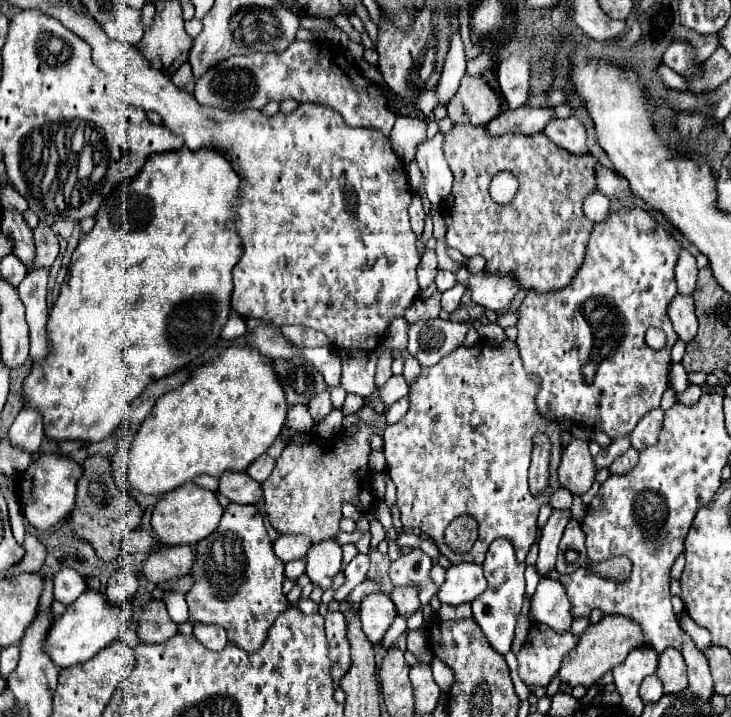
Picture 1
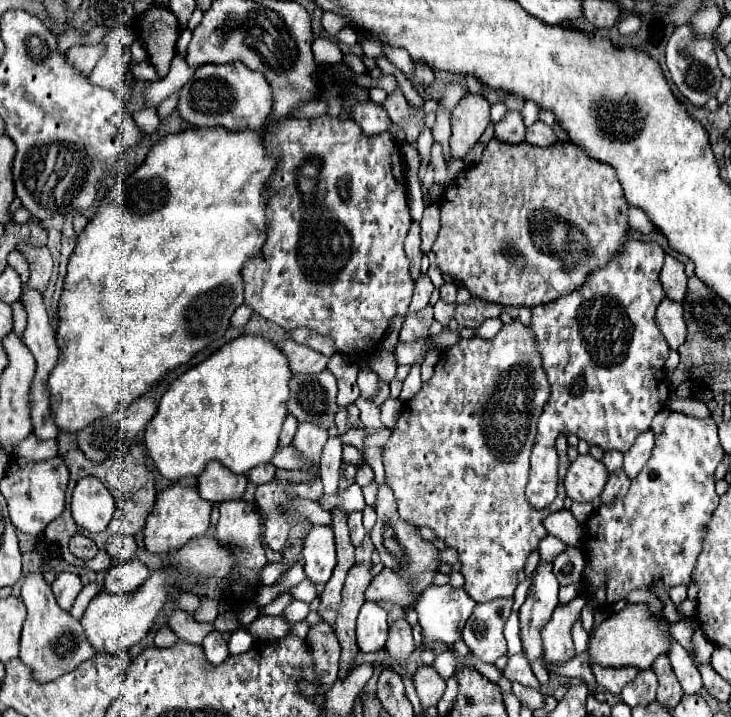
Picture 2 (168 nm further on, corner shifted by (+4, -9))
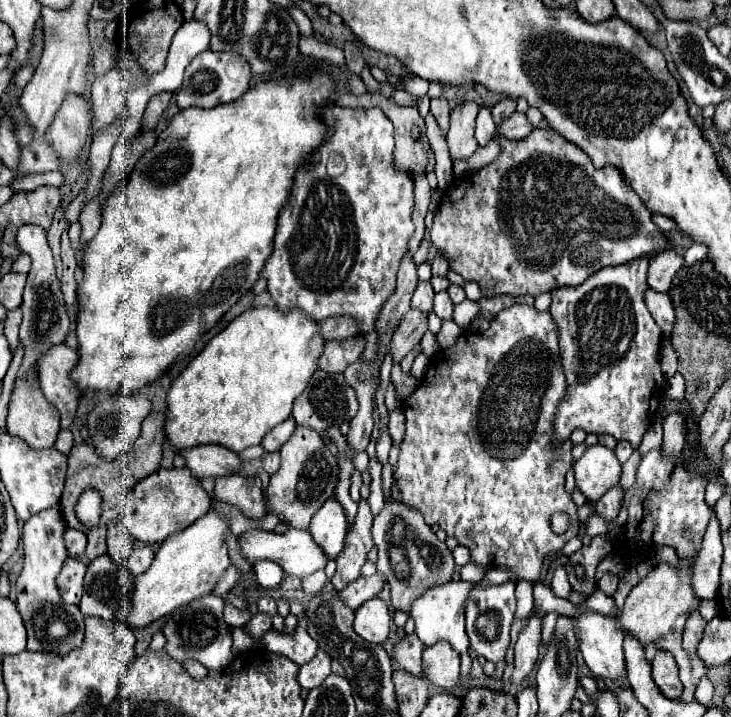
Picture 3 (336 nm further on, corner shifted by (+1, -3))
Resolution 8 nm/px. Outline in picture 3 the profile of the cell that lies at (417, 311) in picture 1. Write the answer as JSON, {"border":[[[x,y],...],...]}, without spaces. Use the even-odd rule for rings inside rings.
{"border":[[[410,308],[404,314],[404,320],[400,320],[390,342],[392,362],[398,364],[422,340],[426,330],[428,330],[428,314]]]}

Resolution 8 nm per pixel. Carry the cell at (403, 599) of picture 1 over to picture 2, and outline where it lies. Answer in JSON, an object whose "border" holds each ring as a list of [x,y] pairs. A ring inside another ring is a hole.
{"border":[[[405,614],[399,616],[391,628],[389,628],[389,638],[387,638],[387,652],[391,658],[395,660],[407,660],[411,656],[411,652],[415,650],[415,642],[413,642],[413,630],[411,628],[401,628],[401,622],[405,620]]]}

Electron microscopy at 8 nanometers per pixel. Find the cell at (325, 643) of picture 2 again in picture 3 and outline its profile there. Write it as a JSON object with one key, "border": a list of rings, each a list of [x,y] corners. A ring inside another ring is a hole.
{"border":[[[318,650],[316,656],[298,668],[296,680],[300,680],[300,686],[304,690],[312,690],[324,682],[324,678],[330,674],[330,656],[324,650]]]}

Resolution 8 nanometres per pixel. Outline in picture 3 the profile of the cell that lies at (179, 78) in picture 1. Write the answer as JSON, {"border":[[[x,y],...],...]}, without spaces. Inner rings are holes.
{"border":[[[160,94],[160,96],[154,96],[144,112],[144,118],[142,118],[142,130],[154,130],[160,116],[164,114],[164,110],[168,108],[170,104],[170,98],[172,94]]]}

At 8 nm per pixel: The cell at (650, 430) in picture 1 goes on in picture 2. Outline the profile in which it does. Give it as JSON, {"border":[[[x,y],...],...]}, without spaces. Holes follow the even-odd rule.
{"border":[[[645,430],[637,436],[635,444],[631,446],[631,450],[625,454],[625,464],[623,468],[627,470],[625,474],[629,474],[629,478],[635,478],[635,474],[645,466],[645,462],[649,460],[651,456],[651,450],[653,450],[653,430]]]}

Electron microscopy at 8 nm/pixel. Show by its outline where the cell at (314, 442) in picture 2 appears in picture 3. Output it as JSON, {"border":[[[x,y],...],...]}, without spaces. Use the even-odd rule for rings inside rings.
{"border":[[[296,426],[294,434],[280,448],[282,464],[276,474],[270,476],[270,484],[266,486],[262,498],[266,504],[266,512],[280,518],[280,522],[290,524],[292,528],[306,530],[316,510],[334,496],[334,488],[338,484],[338,460],[334,456],[324,456],[326,446],[320,434],[312,428]]]}

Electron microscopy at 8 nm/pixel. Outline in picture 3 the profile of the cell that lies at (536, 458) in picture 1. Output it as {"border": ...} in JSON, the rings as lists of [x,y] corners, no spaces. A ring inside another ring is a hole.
{"border":[[[640,258],[622,266],[604,268],[592,274],[580,286],[552,290],[554,298],[550,304],[550,314],[560,330],[560,354],[568,382],[566,396],[558,406],[558,414],[554,420],[558,442],[566,440],[574,428],[582,428],[596,436],[610,434],[618,442],[628,440],[634,448],[638,448],[644,432],[648,430],[664,396],[666,378],[660,372],[658,362],[662,332],[644,304],[644,292],[648,290],[646,270],[648,258]]]}

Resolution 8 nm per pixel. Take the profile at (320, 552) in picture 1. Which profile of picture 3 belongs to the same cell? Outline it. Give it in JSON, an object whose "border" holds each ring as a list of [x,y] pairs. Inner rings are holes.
{"border":[[[334,496],[324,502],[324,506],[312,518],[308,530],[312,538],[320,544],[320,548],[324,548],[326,556],[334,560],[336,554],[344,548],[344,538],[348,530],[348,520],[342,504]]]}

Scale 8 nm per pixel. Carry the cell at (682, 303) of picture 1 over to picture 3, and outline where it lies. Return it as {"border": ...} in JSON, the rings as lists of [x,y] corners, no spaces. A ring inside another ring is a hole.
{"border":[[[648,288],[644,292],[644,302],[648,306],[648,312],[656,320],[656,324],[660,326],[660,330],[664,334],[670,334],[672,332],[672,324],[674,324],[674,308],[672,308],[670,296],[664,294],[664,292],[656,292],[656,290]]]}

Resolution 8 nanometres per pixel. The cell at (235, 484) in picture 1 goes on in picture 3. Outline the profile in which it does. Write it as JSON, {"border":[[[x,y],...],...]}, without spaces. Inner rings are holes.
{"border":[[[204,444],[198,448],[184,450],[180,454],[184,456],[186,466],[192,470],[196,478],[228,476],[240,470],[238,454],[218,444]]]}

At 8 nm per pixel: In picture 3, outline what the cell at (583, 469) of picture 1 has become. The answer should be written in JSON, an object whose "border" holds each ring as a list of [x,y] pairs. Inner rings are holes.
{"border":[[[600,444],[586,448],[580,460],[574,462],[576,486],[590,500],[598,502],[620,480],[620,462],[616,454]]]}

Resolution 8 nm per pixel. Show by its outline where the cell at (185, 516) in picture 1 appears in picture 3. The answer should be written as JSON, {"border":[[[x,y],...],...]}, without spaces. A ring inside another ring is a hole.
{"border":[[[158,468],[128,492],[126,496],[126,530],[140,542],[162,544],[166,536],[180,532],[202,518],[212,500],[200,482],[190,476],[188,468]],[[158,506],[158,512],[156,512]],[[158,514],[158,516],[156,516]]]}

